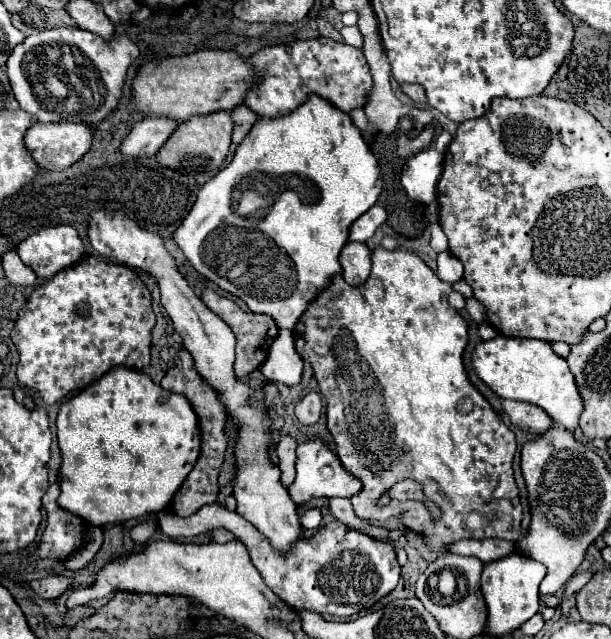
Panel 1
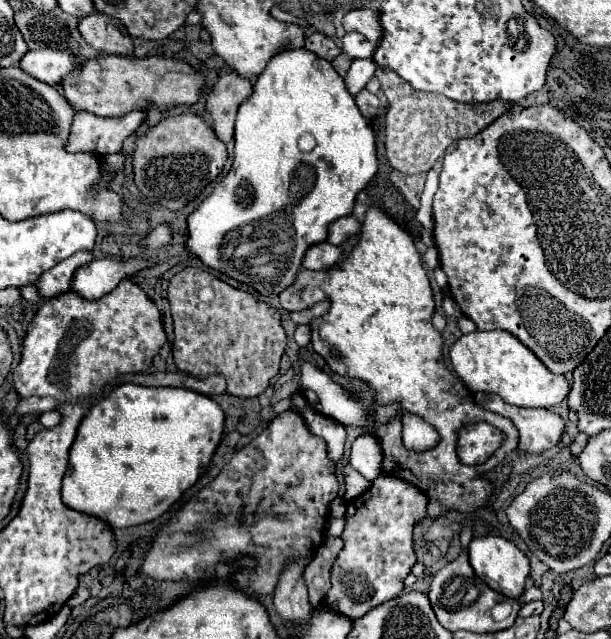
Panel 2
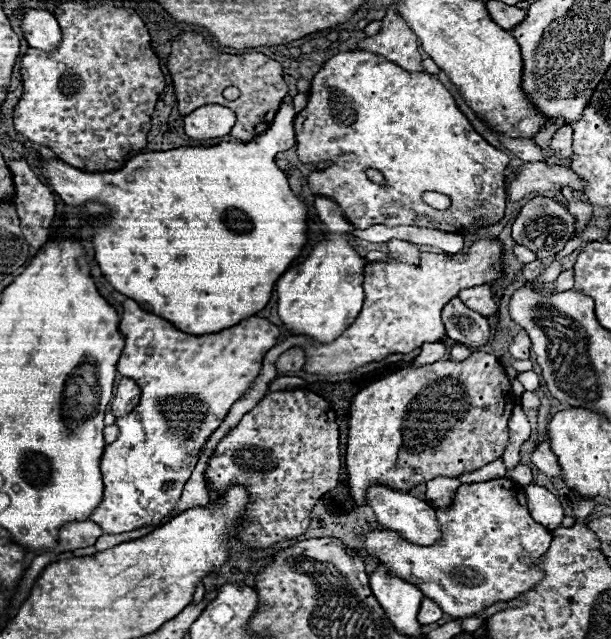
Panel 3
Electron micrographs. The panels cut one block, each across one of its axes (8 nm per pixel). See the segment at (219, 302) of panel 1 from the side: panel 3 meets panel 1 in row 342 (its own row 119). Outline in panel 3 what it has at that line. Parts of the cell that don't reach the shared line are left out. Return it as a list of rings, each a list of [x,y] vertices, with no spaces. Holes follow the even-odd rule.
[[[182,32],[174,38],[166,68],[170,70],[174,80],[180,116],[190,114],[192,110],[204,104],[222,104],[236,112],[234,138],[240,138],[242,142],[248,142],[256,138],[260,132],[268,130],[270,124],[266,124],[266,114],[268,112],[276,114],[282,104],[282,98],[288,94],[288,86],[282,78],[282,66],[276,60],[260,52],[240,56],[224,54],[220,50],[214,50],[200,32]],[[228,86],[240,88],[238,100],[222,98],[222,90]]]

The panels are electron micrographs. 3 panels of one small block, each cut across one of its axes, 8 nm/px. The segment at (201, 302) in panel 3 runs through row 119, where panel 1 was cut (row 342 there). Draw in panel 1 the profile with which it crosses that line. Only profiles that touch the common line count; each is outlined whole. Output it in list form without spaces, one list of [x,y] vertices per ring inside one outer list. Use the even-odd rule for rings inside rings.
[[[280,330],[278,338],[270,346],[266,362],[260,366],[262,374],[272,382],[282,382],[286,386],[298,386],[302,380],[302,358],[294,348],[294,338],[290,330]]]

